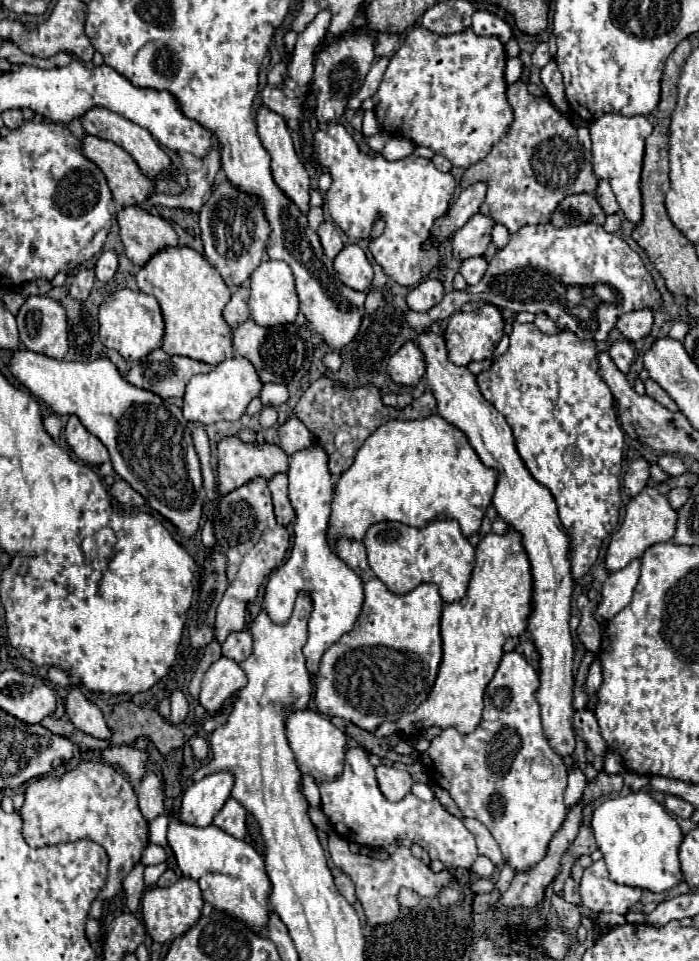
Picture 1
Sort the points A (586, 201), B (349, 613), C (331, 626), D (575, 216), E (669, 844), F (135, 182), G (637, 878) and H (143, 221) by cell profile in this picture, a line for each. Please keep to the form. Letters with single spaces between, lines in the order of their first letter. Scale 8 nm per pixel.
A D
B C
E G
F
H

